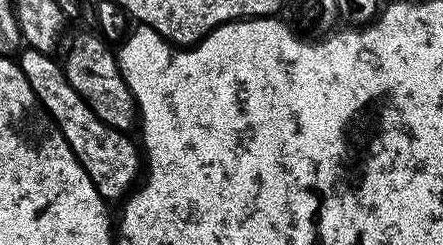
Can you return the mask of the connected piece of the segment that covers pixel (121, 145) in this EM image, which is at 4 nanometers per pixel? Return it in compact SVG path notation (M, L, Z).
M26 49L17 56L16 62L24 77L28 77L28 85L32 85L32 93L36 93L42 108L53 117L60 133L64 133L72 153L81 161L82 168L88 173L92 185L96 185L103 199L121 200L129 195L139 182L140 172L144 167L139 144L135 140L133 143L127 132L117 131L104 125L104 121L100 121L100 117L96 117L96 113L88 109L80 93L76 93L72 85L68 85L65 75L62 74L61 62L57 58L55 60L52 58L54 57L45 51Z

